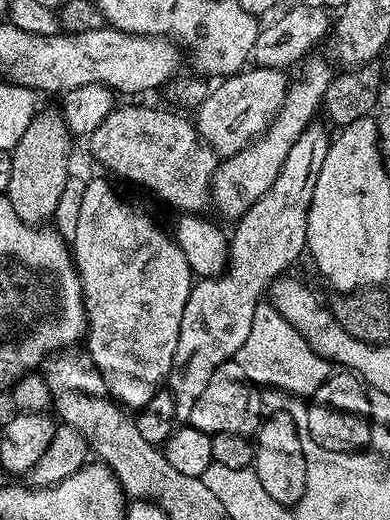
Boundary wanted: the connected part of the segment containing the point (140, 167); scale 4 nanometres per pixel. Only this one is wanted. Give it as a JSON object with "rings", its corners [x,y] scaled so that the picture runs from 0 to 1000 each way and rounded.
{"rings":[[[318,202],[290,210],[282,221],[221,265],[226,287],[236,302],[256,317],[269,317],[287,333],[403,371],[415,385],[446,400],[462,402],[472,413],[513,413],[538,394],[538,373],[544,369],[544,340],[554,333],[559,296],[536,279],[526,279],[513,267],[503,242],[490,231],[469,225],[462,213],[438,217],[431,210],[387,210],[379,202]]]}

